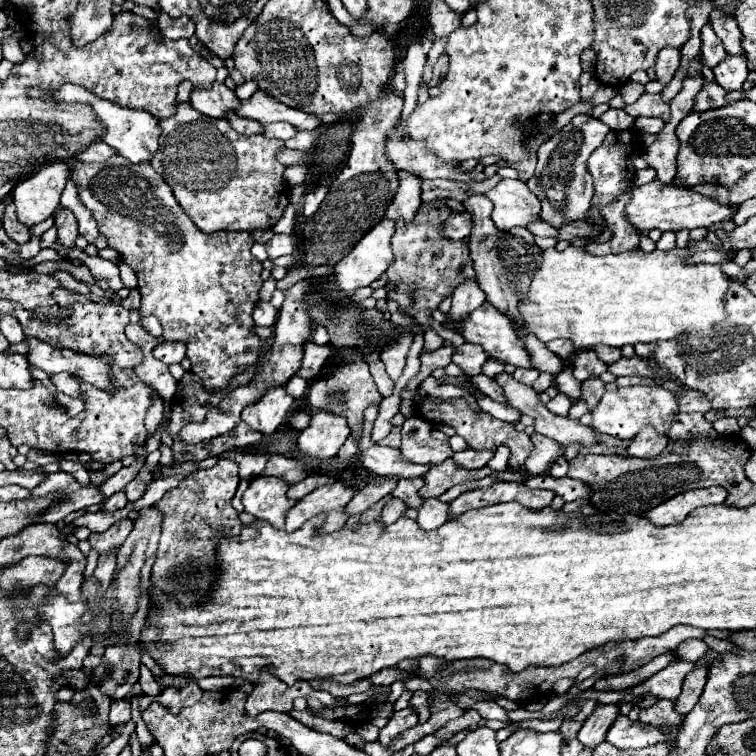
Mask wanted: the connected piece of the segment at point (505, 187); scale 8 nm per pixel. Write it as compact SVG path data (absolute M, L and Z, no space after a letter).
M502 179L484 195L494 203L494 225L500 231L508 231L516 225L524 227L536 221L540 213L540 201L528 191L524 181Z

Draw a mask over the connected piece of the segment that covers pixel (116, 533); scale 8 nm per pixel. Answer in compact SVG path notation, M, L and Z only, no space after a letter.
M122 519L118 523L114 523L108 531L104 533L92 533L88 543L94 551L98 551L98 555L102 553L116 553L120 549L120 545L126 541L128 533L132 531L132 519Z

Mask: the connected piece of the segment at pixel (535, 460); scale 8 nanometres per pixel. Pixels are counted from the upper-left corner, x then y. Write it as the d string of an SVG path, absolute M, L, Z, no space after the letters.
M534 433L530 439L534 443L534 449L530 451L524 463L524 471L528 471L528 475L548 473L550 465L562 455L562 447L556 441L550 441L546 435L540 435L540 433Z

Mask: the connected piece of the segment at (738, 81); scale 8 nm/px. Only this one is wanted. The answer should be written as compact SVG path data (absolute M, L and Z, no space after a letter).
M742 53L728 55L722 63L718 63L714 67L716 81L728 91L742 89L742 83L746 81L746 75L748 75L748 67L746 67L746 61L744 61Z

